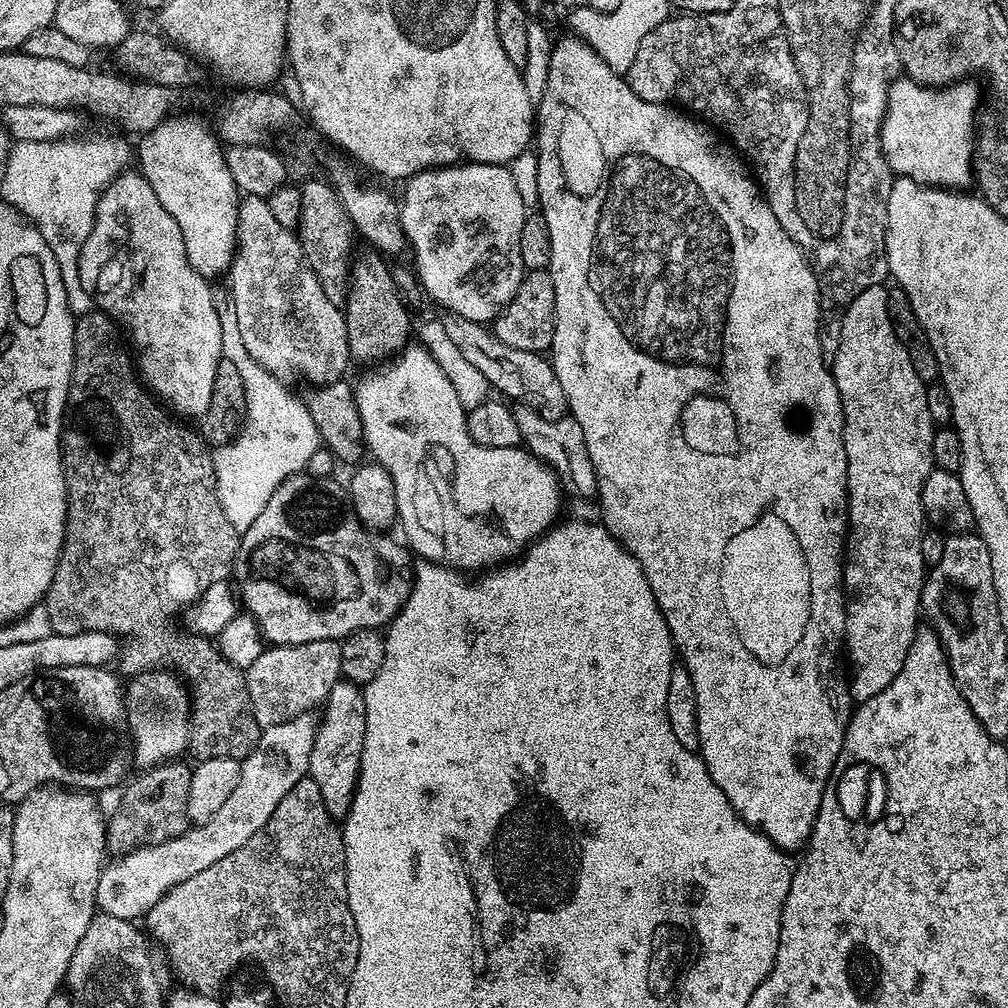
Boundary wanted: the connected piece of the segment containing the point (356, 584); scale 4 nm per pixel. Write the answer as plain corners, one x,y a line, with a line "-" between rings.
297,474
295,476
286,476
274,490
274,494
270,494
270,502
266,502
266,507
262,509
262,514
258,514
258,518
254,518
254,522
250,522
250,526
246,529
240,537
240,545
238,546
238,550
236,551
236,562
234,565
234,584
238,589
239,599
242,601
243,607
244,604
246,607
247,615
253,616
256,620
256,625
260,628
260,632
264,635
265,641
269,645
275,646
278,644
301,644
302,642
322,642
323,640
334,640
334,641
342,641
350,634
354,634
354,630
362,630
363,628
378,628
383,629
385,625
395,618
397,612
400,611
400,607
404,605
408,601
408,595
412,592
412,581
414,579
414,556
411,551
399,539
395,540
394,537
388,536
392,534
385,534
380,530
373,530
370,528
364,527
363,524
360,523
359,520
356,519
355,515
351,511
346,510
346,500
343,495
339,496
338,493
335,492
336,484
335,479
327,478
327,479
311,479
307,475

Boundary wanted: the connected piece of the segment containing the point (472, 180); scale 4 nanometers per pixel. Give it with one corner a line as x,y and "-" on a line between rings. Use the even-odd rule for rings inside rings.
457,164
429,168
411,177
399,197
402,230
408,239
410,256
416,259
416,276
424,292
453,316
470,318
479,324
495,321
496,315
514,298
526,271
522,262
522,222
526,205
514,186
511,167
502,164

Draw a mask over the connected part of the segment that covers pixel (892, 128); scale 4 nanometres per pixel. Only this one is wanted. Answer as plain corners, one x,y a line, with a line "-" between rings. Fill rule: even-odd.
897,78
892,81
892,85
888,87
888,105
884,111
884,121
880,127
880,145
884,151
884,157
893,173
896,176
905,176
919,184
926,184
929,188
946,188
949,190
967,189
967,184
973,183
972,175
972,145
976,143
976,126
978,123
978,109
982,104
982,88
975,84
975,79
958,80
955,84
945,84
934,88
928,88
925,84
919,84
907,78

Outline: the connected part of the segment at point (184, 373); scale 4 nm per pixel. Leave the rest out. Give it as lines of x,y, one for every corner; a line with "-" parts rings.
125,170
119,176
114,177
104,188
104,193
100,196
96,207
96,217
92,223
92,229
80,251
78,274
82,278
82,286
86,290
86,294
92,296
93,305
107,316
111,316
125,333
128,331
132,335
133,345
131,344
131,347
134,352
134,347
136,347
135,355
138,357
138,375
141,381
177,417
203,418
206,414
206,406
210,406
210,398
214,394
214,378
218,370
218,362
222,359
222,326
218,322
218,310
214,310
214,298
212,297
214,288
213,285
208,285
211,283
202,274
198,274
198,270
194,270
194,266
190,266
190,258
186,258
186,242
182,242
182,230
178,230
178,222
174,222
174,218
170,218
170,214
166,214
162,202
158,202
158,194
154,194
154,186
150,186
150,182
146,182
146,178
140,175
139,171

